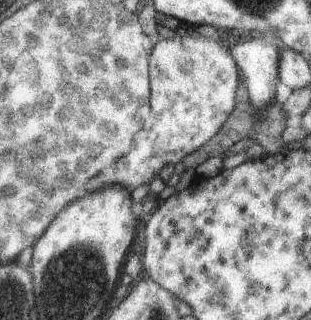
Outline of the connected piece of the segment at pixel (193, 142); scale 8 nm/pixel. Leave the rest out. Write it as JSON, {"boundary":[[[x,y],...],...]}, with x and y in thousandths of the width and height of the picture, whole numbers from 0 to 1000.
{"boundary":[[[617,109],[508,125],[486,156],[479,234],[482,366],[437,416],[421,469],[283,566],[277,597],[367,575],[428,597],[447,578],[482,575],[527,516],[566,516],[707,409],[759,328],[775,253],[765,200],[720,141]]]}

